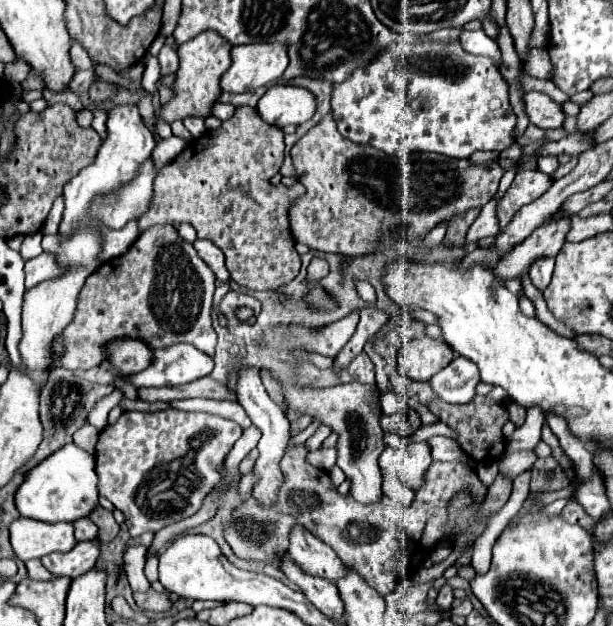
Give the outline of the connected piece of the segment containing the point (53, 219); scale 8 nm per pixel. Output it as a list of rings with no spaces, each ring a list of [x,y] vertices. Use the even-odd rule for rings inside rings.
[[[58,197],[54,201],[54,207],[52,207],[52,211],[50,211],[44,227],[42,227],[44,235],[56,235],[58,233],[58,227],[60,227],[60,221],[62,221],[60,219],[62,217],[62,209],[64,209],[64,201],[62,201],[62,197]]]

